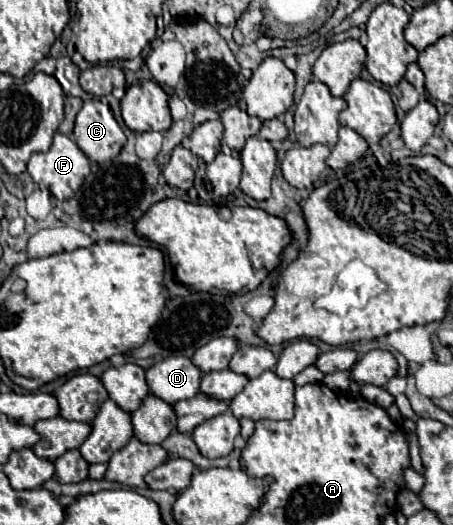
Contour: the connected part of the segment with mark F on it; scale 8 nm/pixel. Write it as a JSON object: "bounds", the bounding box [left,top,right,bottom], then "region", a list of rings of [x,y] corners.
{"bounds":[28,133,90,201],"region":[[[56,133],[46,153],[34,153],[30,157],[28,173],[56,199],[64,201],[76,193],[90,173],[90,161],[68,135]]]}

